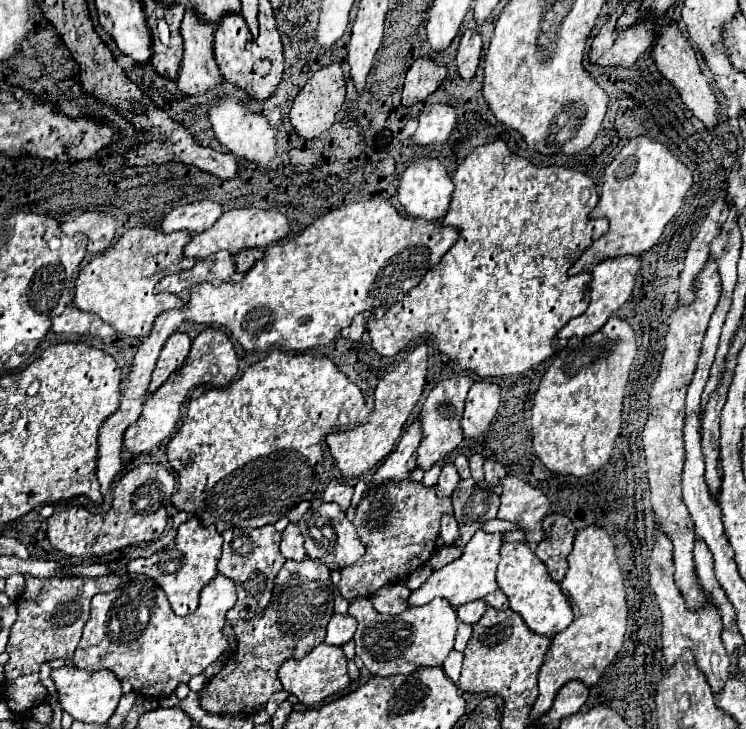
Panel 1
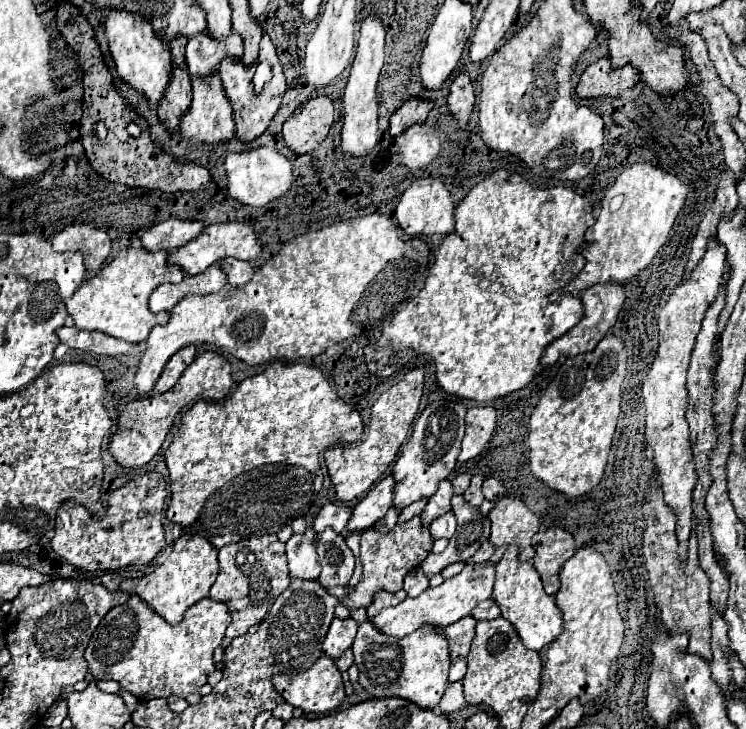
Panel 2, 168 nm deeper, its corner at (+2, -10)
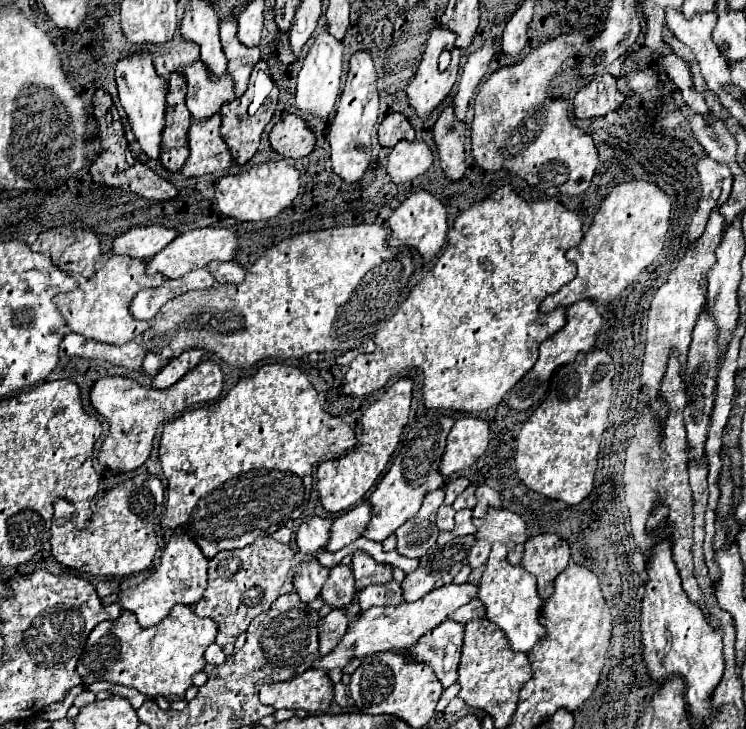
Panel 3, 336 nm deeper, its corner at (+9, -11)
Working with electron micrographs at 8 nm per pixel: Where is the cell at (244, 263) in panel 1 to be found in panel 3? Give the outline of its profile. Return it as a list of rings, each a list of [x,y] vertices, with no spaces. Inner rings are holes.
[[[230,260],[230,262],[210,262],[208,266],[208,272],[212,272],[212,276],[220,282],[220,284],[238,284],[244,280],[244,268]]]

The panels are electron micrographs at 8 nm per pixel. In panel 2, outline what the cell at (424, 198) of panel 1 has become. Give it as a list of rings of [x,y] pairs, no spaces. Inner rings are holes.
[[[427,177],[427,179],[415,179],[411,187],[405,189],[401,195],[397,209],[395,209],[395,221],[397,225],[409,235],[409,237],[425,237],[425,235],[449,235],[455,227],[453,219],[455,205],[449,197],[449,191],[439,179]]]

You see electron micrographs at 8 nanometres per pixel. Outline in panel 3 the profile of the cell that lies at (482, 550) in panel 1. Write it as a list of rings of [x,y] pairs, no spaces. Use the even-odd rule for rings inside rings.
[[[464,582],[464,584],[444,584],[432,592],[428,592],[426,596],[422,596],[416,602],[402,602],[398,606],[374,606],[366,612],[362,612],[360,620],[354,622],[346,636],[342,638],[342,642],[338,644],[338,648],[334,648],[334,652],[320,656],[316,660],[316,668],[328,672],[332,668],[344,668],[346,662],[350,658],[360,658],[366,654],[374,654],[374,652],[384,652],[384,650],[400,650],[400,648],[410,648],[412,644],[416,644],[426,632],[430,632],[432,628],[436,628],[438,624],[442,624],[444,620],[448,620],[448,616],[452,612],[456,612],[460,606],[468,604],[472,598],[478,596],[478,586]]]

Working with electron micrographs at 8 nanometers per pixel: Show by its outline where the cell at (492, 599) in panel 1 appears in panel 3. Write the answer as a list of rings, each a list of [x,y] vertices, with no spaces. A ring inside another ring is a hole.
[[[474,598],[474,600],[470,600],[470,604],[458,608],[458,612],[454,612],[454,616],[450,616],[450,620],[460,622],[460,624],[466,624],[466,622],[470,622],[470,620],[484,618],[484,616],[486,616],[484,604],[482,604],[478,598]]]

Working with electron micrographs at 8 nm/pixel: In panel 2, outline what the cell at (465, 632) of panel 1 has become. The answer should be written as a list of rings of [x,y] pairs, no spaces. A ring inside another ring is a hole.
[[[457,659],[457,661],[451,665],[451,671],[449,671],[449,683],[461,681],[463,677],[465,677],[465,661],[463,661],[463,659]]]

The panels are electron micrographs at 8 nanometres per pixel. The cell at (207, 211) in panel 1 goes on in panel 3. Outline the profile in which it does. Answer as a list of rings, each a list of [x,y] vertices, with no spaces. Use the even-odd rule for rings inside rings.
[[[144,226],[144,228],[132,228],[118,236],[114,240],[114,254],[126,254],[140,260],[150,260],[156,256],[162,248],[166,248],[174,238],[178,236],[178,230],[164,228],[164,226]]]

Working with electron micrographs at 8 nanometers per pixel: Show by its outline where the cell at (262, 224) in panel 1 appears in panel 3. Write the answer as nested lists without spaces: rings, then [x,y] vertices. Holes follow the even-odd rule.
[[[204,228],[204,230],[188,230],[180,236],[176,236],[162,252],[158,252],[154,258],[150,258],[148,274],[160,272],[166,278],[182,278],[184,274],[204,268],[212,260],[232,260],[238,248],[238,238],[228,228]]]

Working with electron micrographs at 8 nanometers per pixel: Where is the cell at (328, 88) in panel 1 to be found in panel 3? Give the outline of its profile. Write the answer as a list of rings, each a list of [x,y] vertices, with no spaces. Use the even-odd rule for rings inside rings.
[[[284,114],[270,132],[272,148],[286,158],[302,158],[316,146],[316,136],[302,116]]]

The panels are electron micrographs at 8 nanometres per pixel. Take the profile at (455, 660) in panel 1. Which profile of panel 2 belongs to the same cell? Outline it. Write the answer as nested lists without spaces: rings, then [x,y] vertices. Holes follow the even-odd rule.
[[[459,681],[457,683],[451,683],[447,687],[447,691],[445,691],[445,697],[439,703],[441,711],[443,713],[453,713],[453,711],[461,709],[463,705],[465,705],[465,699],[463,699],[463,687],[461,687],[461,683]]]

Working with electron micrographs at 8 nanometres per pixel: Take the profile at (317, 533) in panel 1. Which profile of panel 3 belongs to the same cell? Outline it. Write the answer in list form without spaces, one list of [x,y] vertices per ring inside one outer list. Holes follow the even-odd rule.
[[[336,564],[330,568],[330,576],[320,592],[324,602],[334,608],[346,608],[354,600],[354,576],[352,570],[344,564]]]

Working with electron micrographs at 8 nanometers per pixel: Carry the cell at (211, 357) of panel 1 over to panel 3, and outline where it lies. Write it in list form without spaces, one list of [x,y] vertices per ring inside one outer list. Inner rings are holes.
[[[202,360],[196,368],[186,372],[186,376],[182,376],[168,390],[146,388],[122,376],[114,376],[114,378],[104,376],[96,380],[90,394],[90,402],[94,410],[100,416],[104,416],[110,424],[110,430],[98,454],[100,464],[116,472],[128,472],[142,466],[152,452],[152,442],[158,426],[162,426],[164,422],[170,422],[176,414],[182,414],[194,408],[196,404],[216,400],[220,392],[222,392],[222,370],[212,360]]]

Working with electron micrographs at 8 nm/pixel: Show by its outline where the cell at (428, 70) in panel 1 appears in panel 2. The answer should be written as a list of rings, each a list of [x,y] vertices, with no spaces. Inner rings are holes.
[[[409,99],[407,103],[403,103],[393,115],[391,115],[391,125],[389,125],[389,135],[397,137],[401,135],[405,129],[409,129],[415,123],[425,123],[427,113],[431,111],[433,103],[431,101],[413,101]]]

